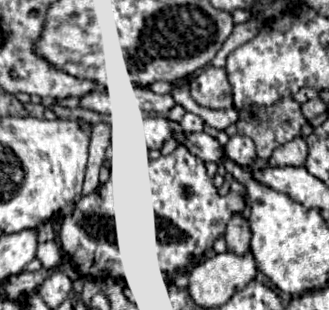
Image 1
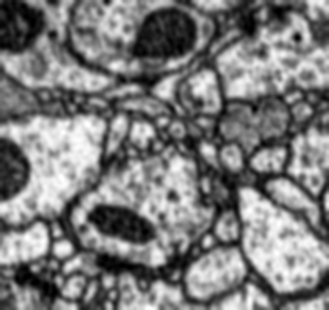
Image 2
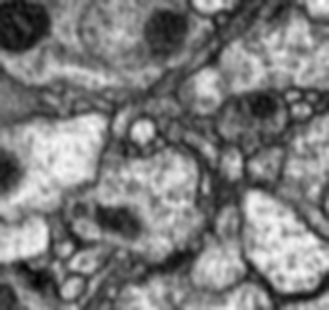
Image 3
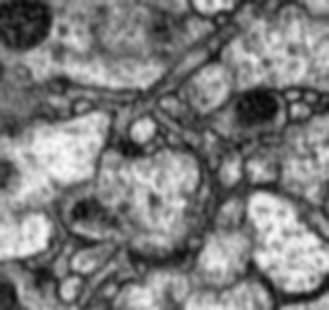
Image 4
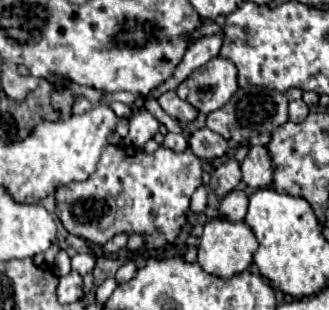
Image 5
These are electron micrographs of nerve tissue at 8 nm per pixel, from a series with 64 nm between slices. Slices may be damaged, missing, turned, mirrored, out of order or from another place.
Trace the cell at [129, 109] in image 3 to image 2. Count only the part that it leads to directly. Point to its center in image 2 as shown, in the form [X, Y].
[119, 125]

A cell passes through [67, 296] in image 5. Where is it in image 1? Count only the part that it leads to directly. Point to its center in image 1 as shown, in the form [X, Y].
[58, 286]

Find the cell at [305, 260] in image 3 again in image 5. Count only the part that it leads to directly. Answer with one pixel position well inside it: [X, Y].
[291, 252]

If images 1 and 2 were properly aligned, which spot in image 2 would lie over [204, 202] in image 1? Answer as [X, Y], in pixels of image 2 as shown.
[191, 205]

